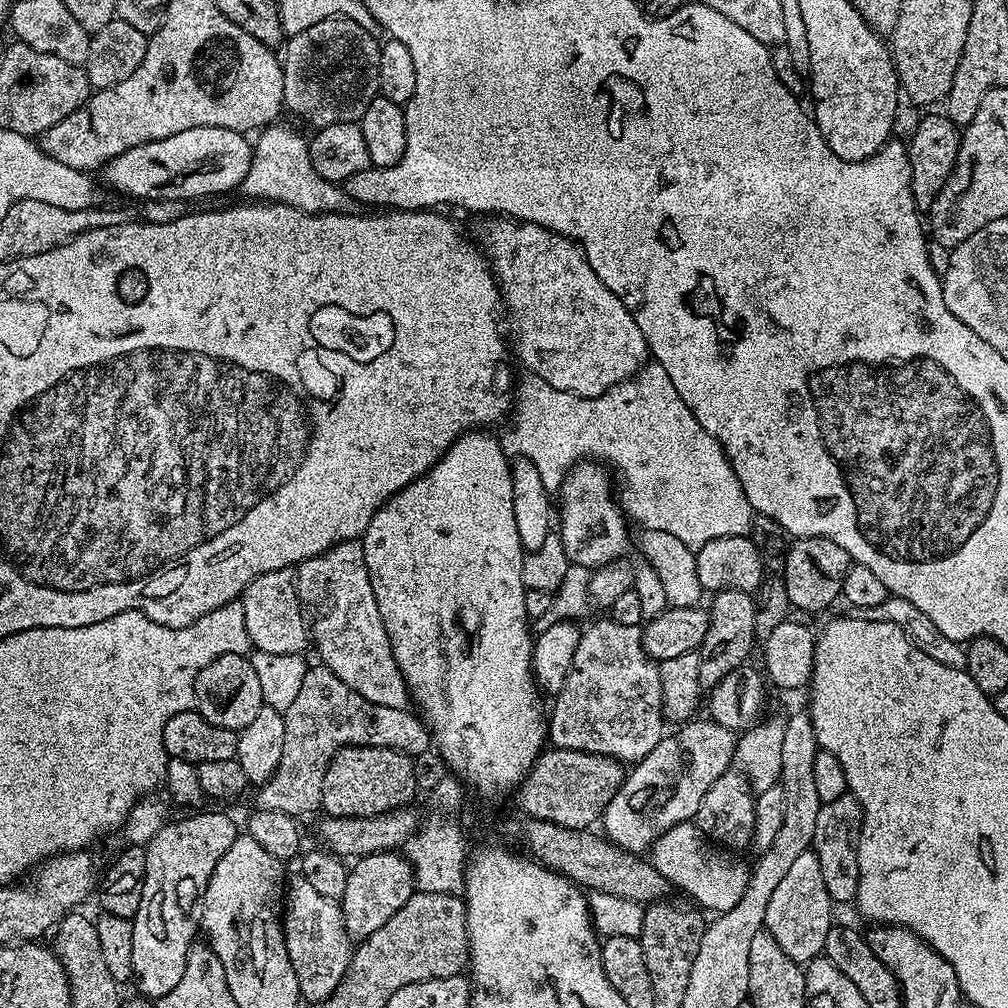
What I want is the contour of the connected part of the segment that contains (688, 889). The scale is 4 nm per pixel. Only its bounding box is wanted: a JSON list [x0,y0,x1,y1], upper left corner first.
[650,822,750,914]

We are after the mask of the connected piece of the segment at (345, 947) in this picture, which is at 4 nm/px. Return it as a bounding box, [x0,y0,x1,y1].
[282,874,354,1001]

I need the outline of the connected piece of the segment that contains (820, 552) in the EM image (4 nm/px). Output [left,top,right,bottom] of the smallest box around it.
[782,536,850,612]

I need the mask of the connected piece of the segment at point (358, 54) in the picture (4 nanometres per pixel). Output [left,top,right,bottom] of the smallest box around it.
[282,16,381,129]

